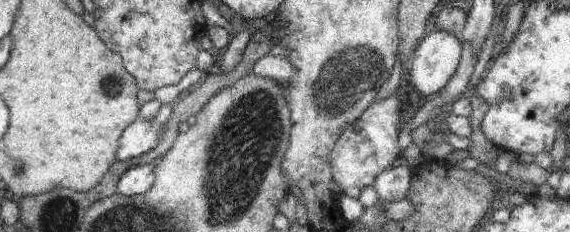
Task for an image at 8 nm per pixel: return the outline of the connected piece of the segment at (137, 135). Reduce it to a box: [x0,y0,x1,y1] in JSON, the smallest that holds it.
[115,103,172,161]

